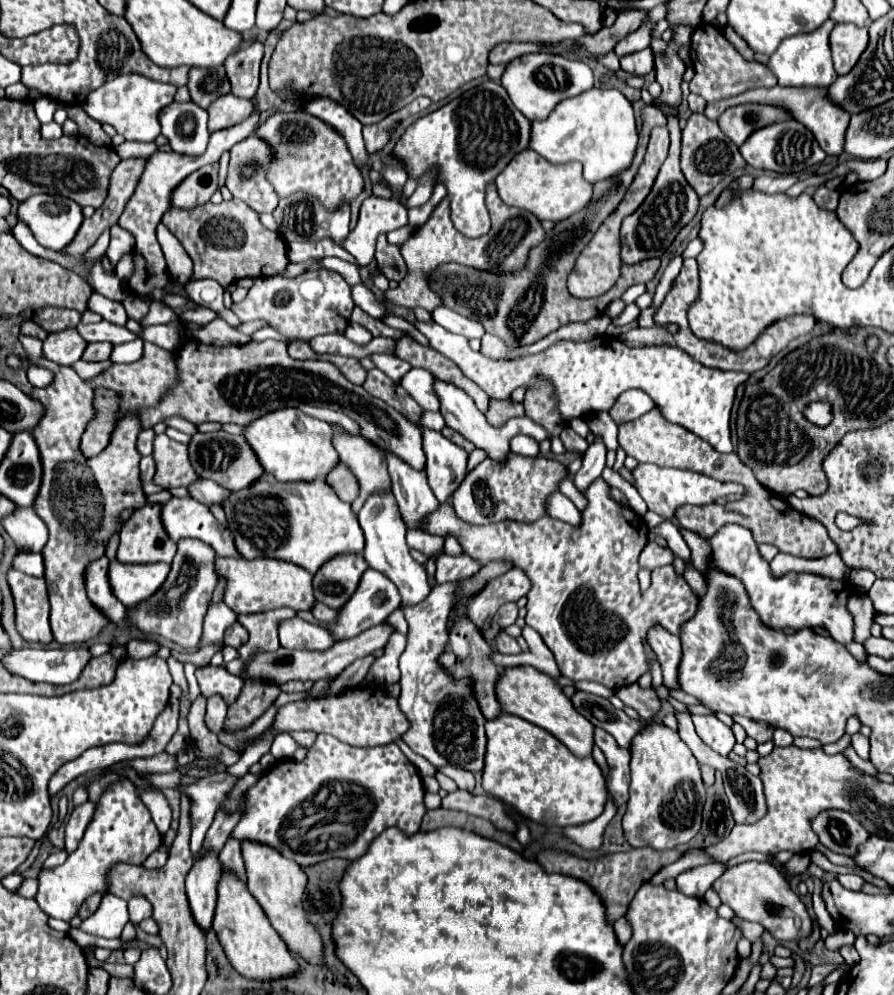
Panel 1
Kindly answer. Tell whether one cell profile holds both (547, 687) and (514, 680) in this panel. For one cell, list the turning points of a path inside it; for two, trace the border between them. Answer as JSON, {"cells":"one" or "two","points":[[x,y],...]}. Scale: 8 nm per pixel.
{"cells":"one","points":[[514,676]]}

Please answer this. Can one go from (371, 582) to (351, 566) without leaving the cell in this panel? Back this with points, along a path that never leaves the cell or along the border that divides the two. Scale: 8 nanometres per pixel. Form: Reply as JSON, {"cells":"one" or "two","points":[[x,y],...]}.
{"cells":"two","points":[[338,611],[347,604],[350,597],[355,593],[363,574],[368,568]]}

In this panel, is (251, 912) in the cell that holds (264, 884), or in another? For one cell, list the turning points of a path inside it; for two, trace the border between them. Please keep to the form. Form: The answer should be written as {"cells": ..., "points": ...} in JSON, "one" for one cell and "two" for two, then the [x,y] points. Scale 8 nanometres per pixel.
{"cells":"two","points":[[245,882],[249,892],[259,903],[263,912],[271,921],[273,928],[285,941],[289,952],[294,956]]}

